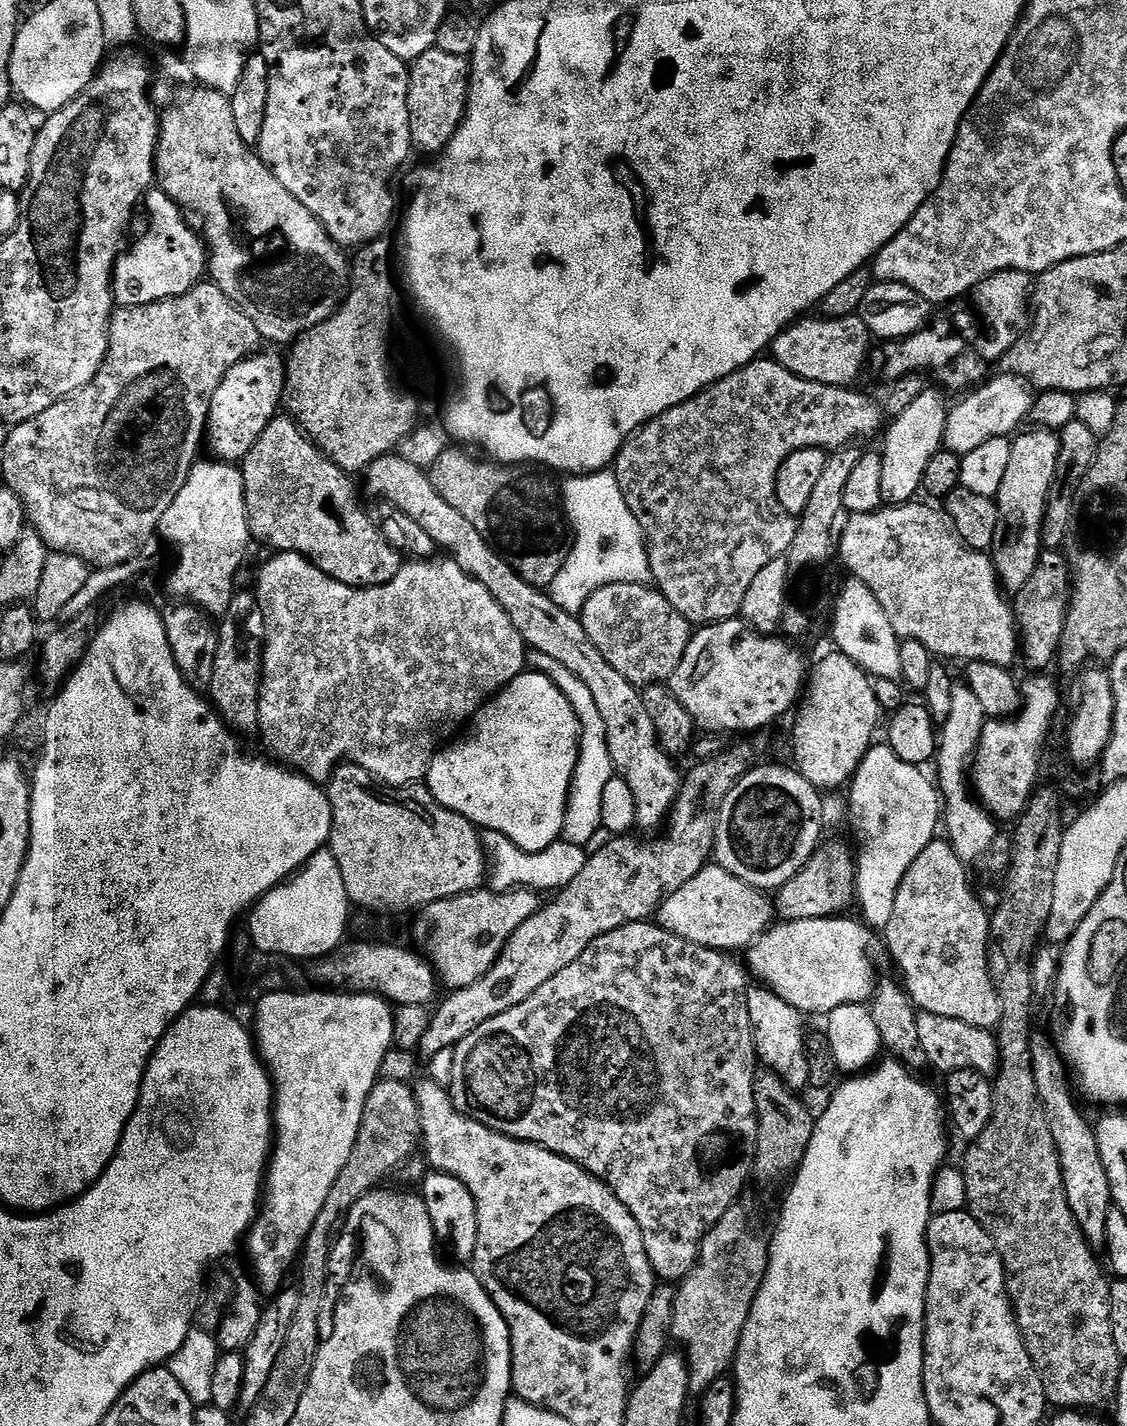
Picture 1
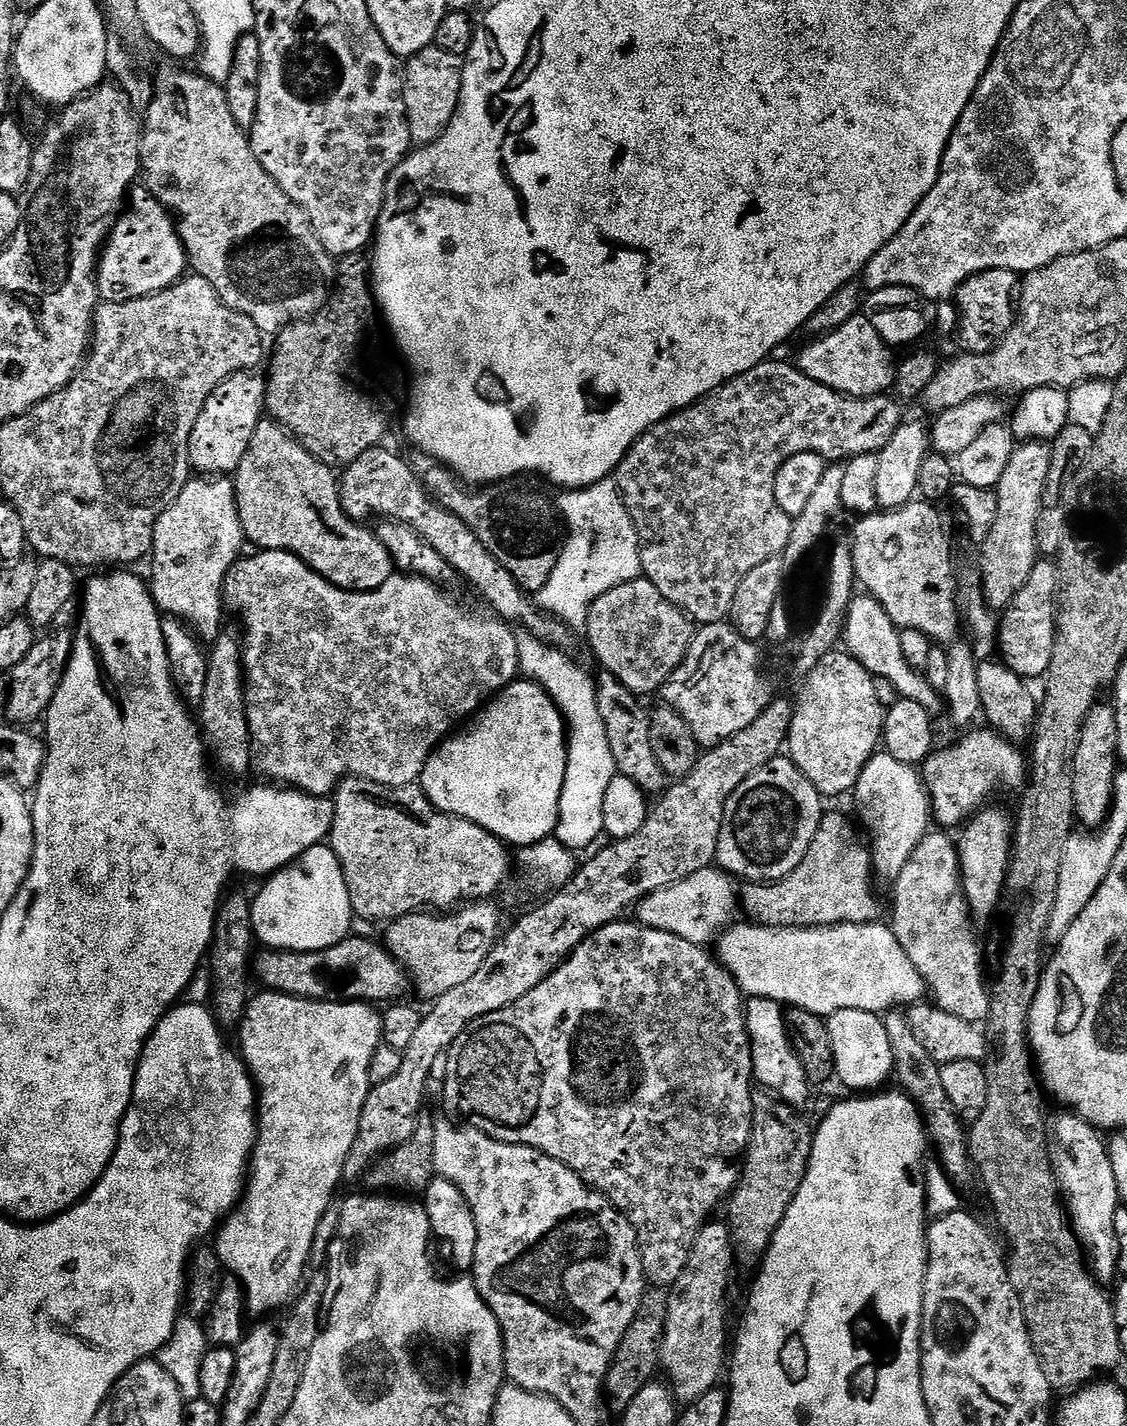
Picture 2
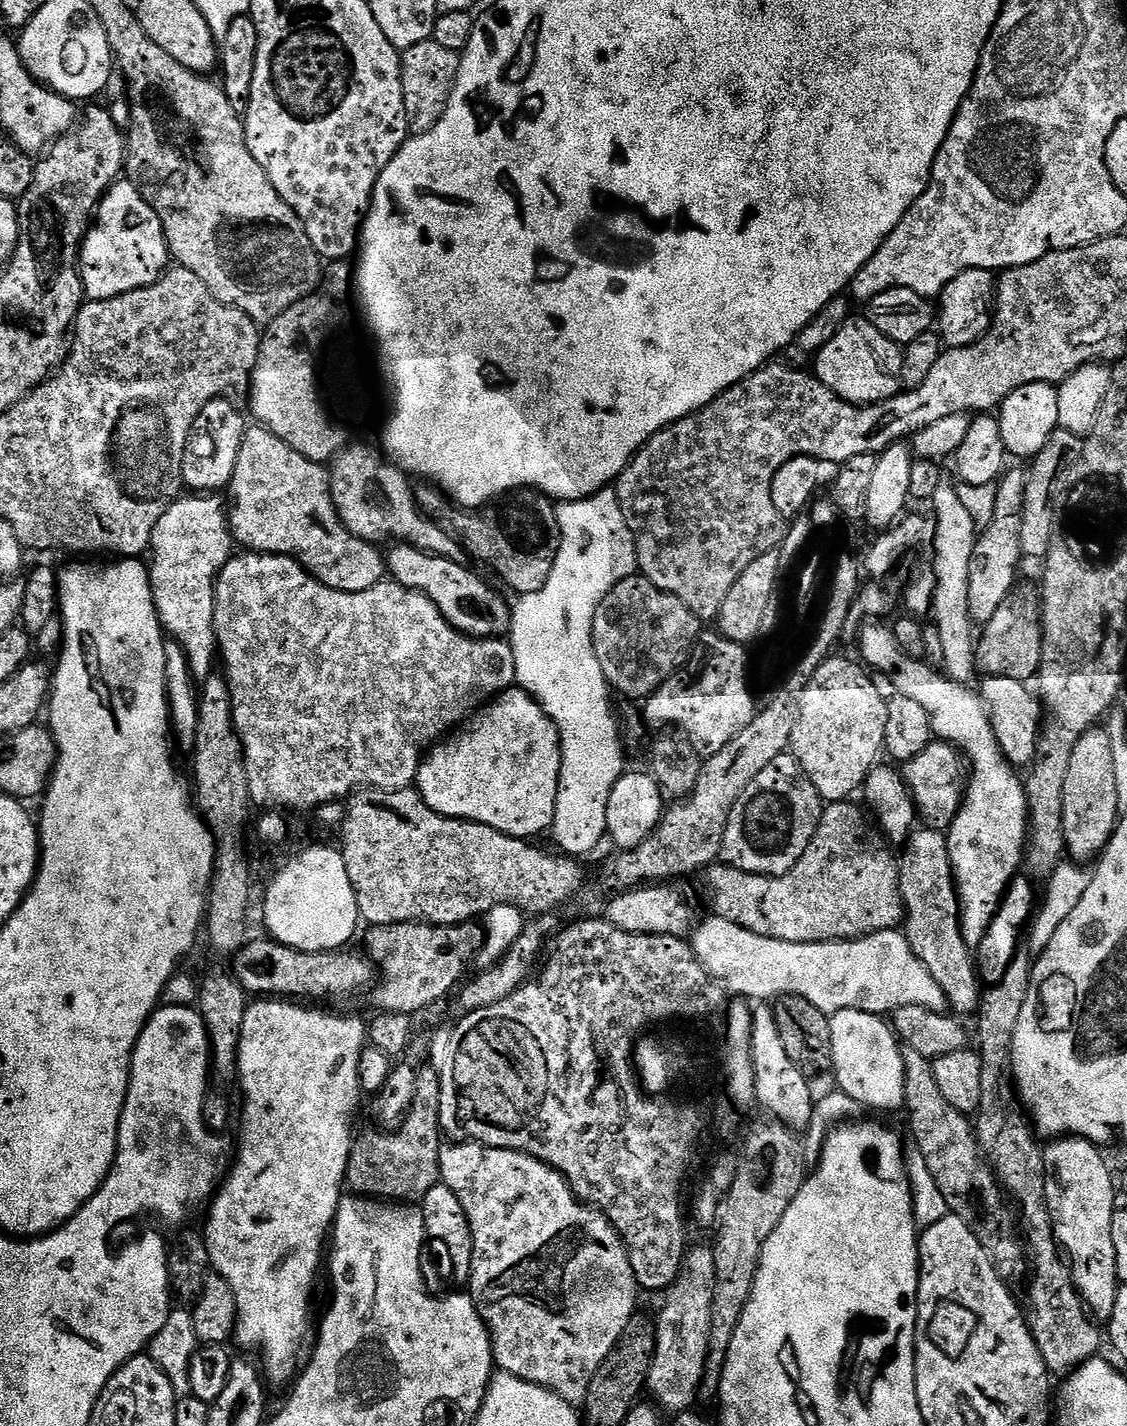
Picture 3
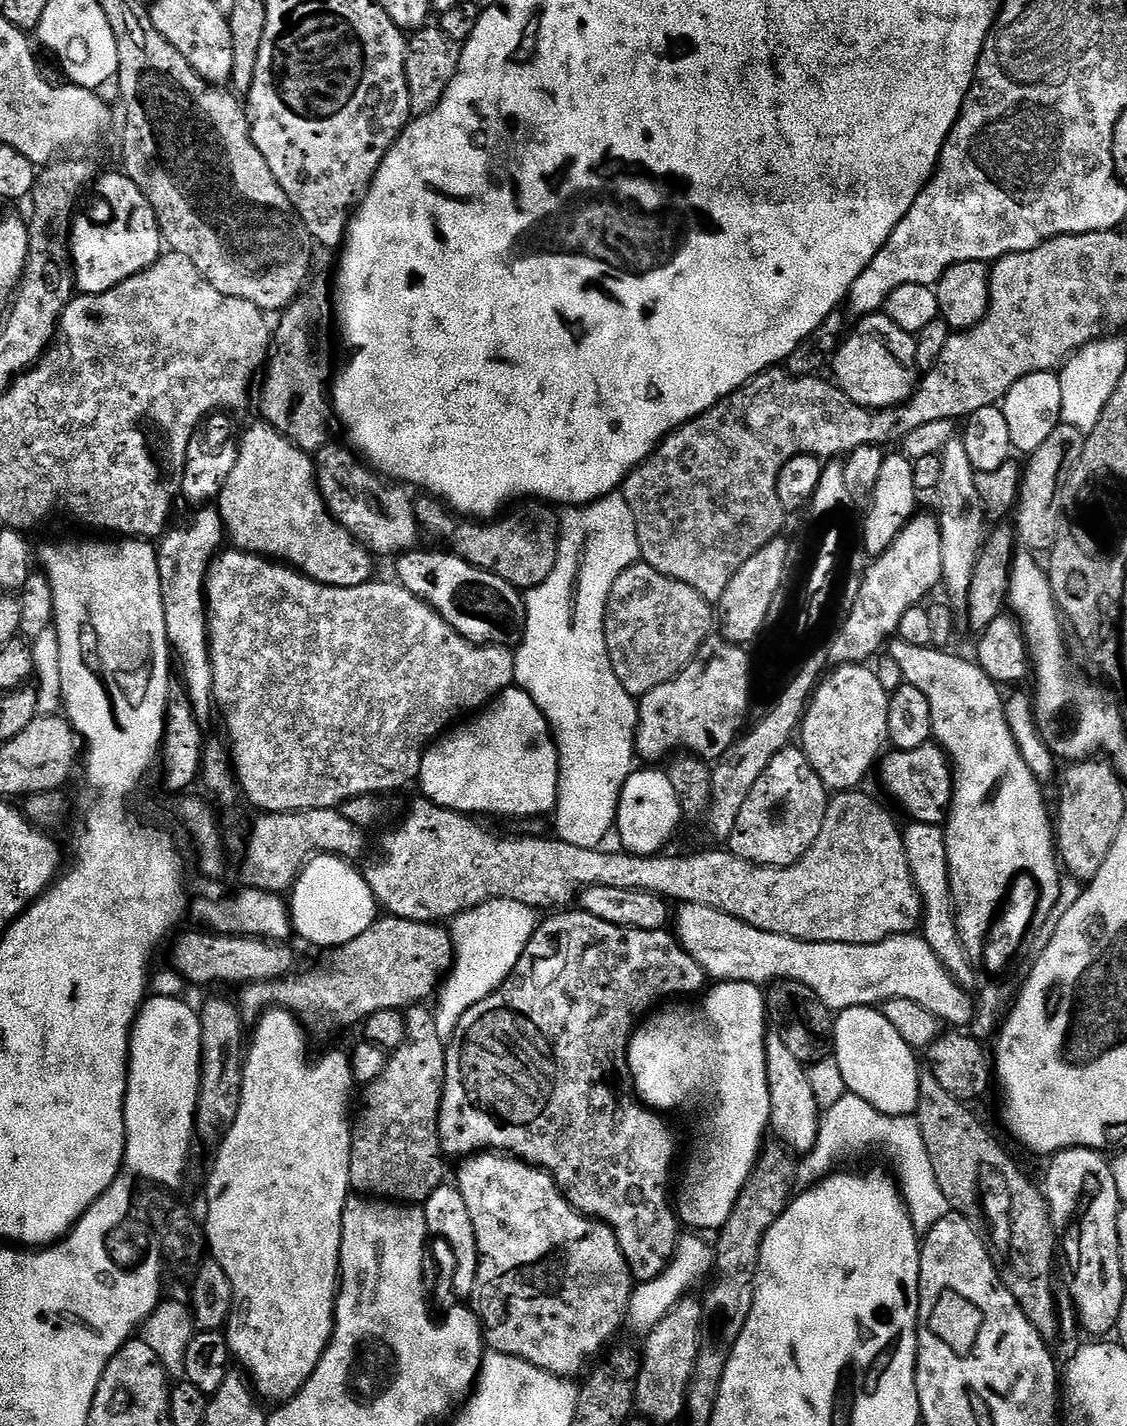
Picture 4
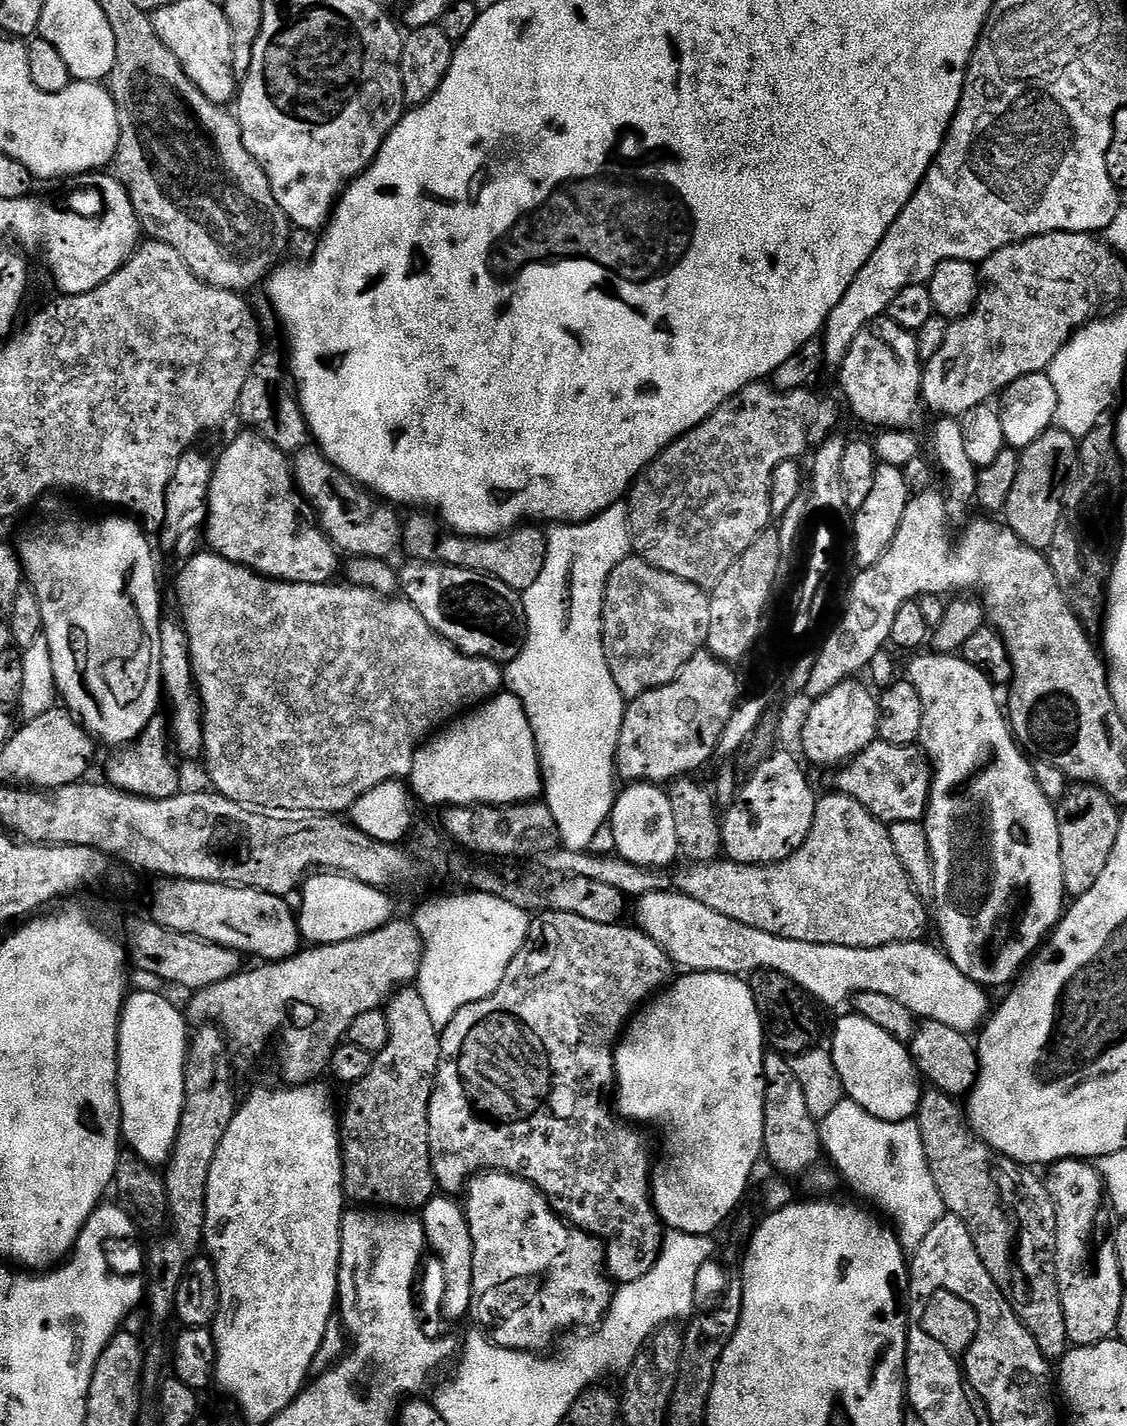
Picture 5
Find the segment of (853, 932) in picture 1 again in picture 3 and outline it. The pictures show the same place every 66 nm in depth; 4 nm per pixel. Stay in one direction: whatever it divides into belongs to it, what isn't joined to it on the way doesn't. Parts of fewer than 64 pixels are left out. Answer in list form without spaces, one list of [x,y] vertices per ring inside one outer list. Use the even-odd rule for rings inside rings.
[[[715,914],[709,917],[709,920],[701,919],[695,925],[690,937],[691,946],[710,975],[733,993],[736,991],[737,997],[768,1002],[777,996],[801,996],[808,1002],[814,1002],[818,1010],[829,1014],[847,1008],[891,1014],[902,1006],[926,1006],[935,1012],[949,1011],[947,993],[916,956],[903,931],[875,932],[869,936],[859,936],[856,940],[824,940],[820,944],[803,944],[759,936]]]

